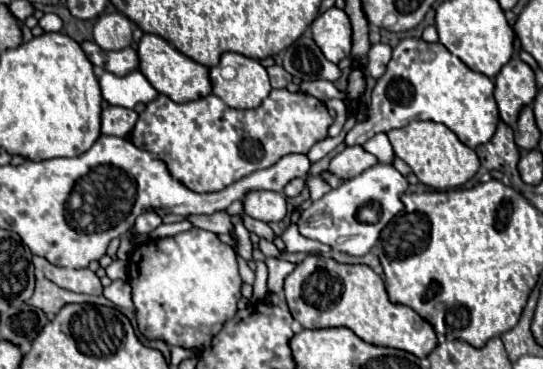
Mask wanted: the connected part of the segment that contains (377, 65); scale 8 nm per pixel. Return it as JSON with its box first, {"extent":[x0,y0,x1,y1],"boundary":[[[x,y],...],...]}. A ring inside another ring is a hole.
{"extent":[366,43,390,79],"boundary":[[[376,43],[370,47],[368,51],[368,63],[366,63],[366,73],[374,79],[380,79],[386,71],[386,65],[390,61],[390,45],[384,45],[384,43]]]}

